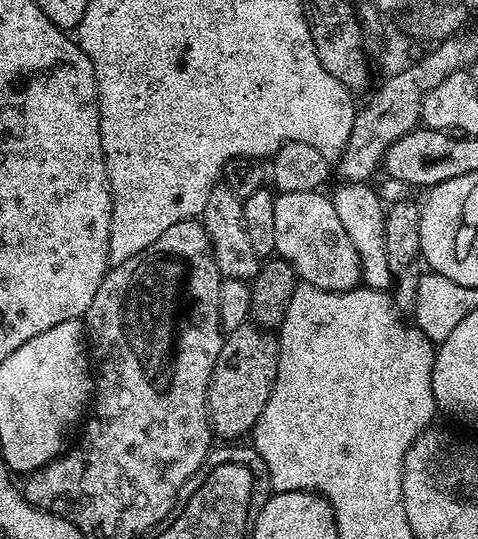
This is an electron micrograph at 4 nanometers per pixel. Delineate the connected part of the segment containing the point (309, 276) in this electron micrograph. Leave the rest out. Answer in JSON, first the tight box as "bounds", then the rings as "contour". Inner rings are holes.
{"bounds":[275,191,362,292],"contour":[[[321,191],[280,193],[275,198],[275,253],[296,269],[298,278],[329,292],[349,291],[362,282],[358,251],[335,213],[335,202]]]}

